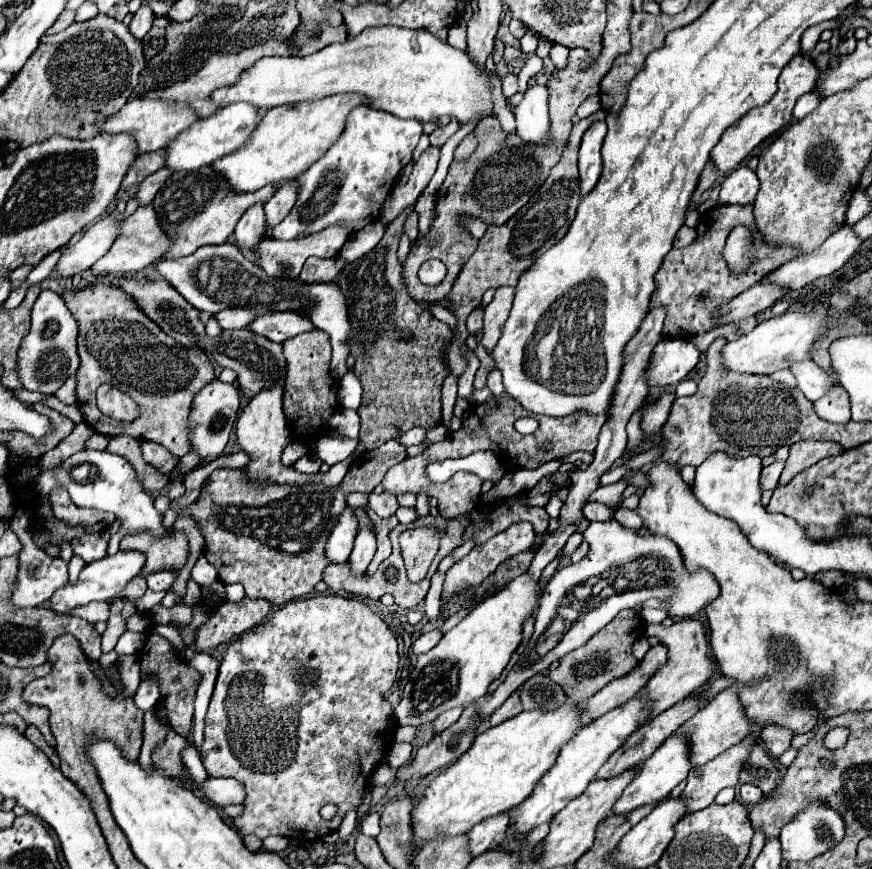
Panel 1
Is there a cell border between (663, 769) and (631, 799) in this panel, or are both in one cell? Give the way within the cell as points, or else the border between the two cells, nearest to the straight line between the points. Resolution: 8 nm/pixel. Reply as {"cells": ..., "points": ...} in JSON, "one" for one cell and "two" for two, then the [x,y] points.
{"cells":"one","points":[[663,770]]}

